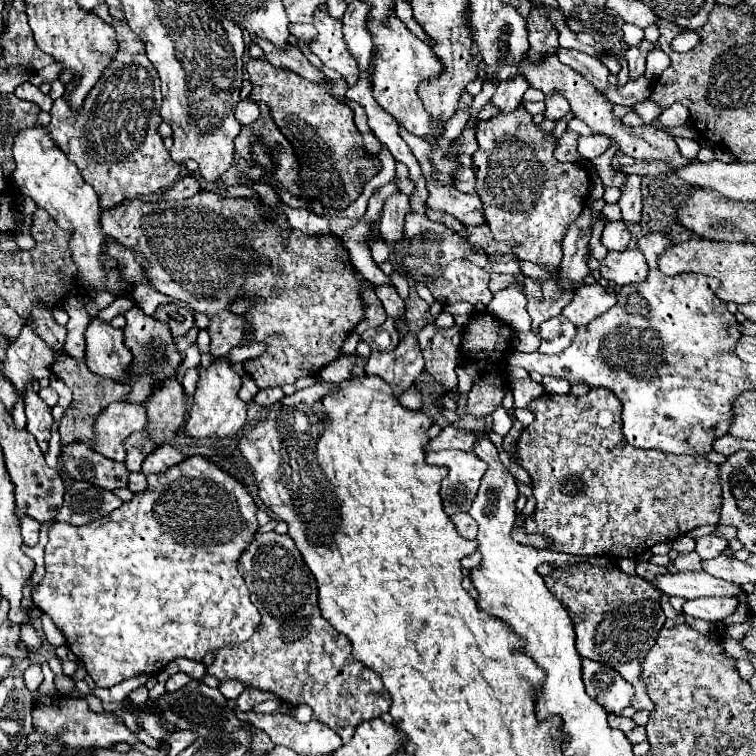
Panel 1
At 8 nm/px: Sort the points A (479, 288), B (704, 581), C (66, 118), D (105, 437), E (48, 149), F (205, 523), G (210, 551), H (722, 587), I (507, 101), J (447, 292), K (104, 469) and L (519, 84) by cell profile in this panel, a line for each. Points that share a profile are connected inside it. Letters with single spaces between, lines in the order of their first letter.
A J
B H
C
D
E
F G
I L
K

